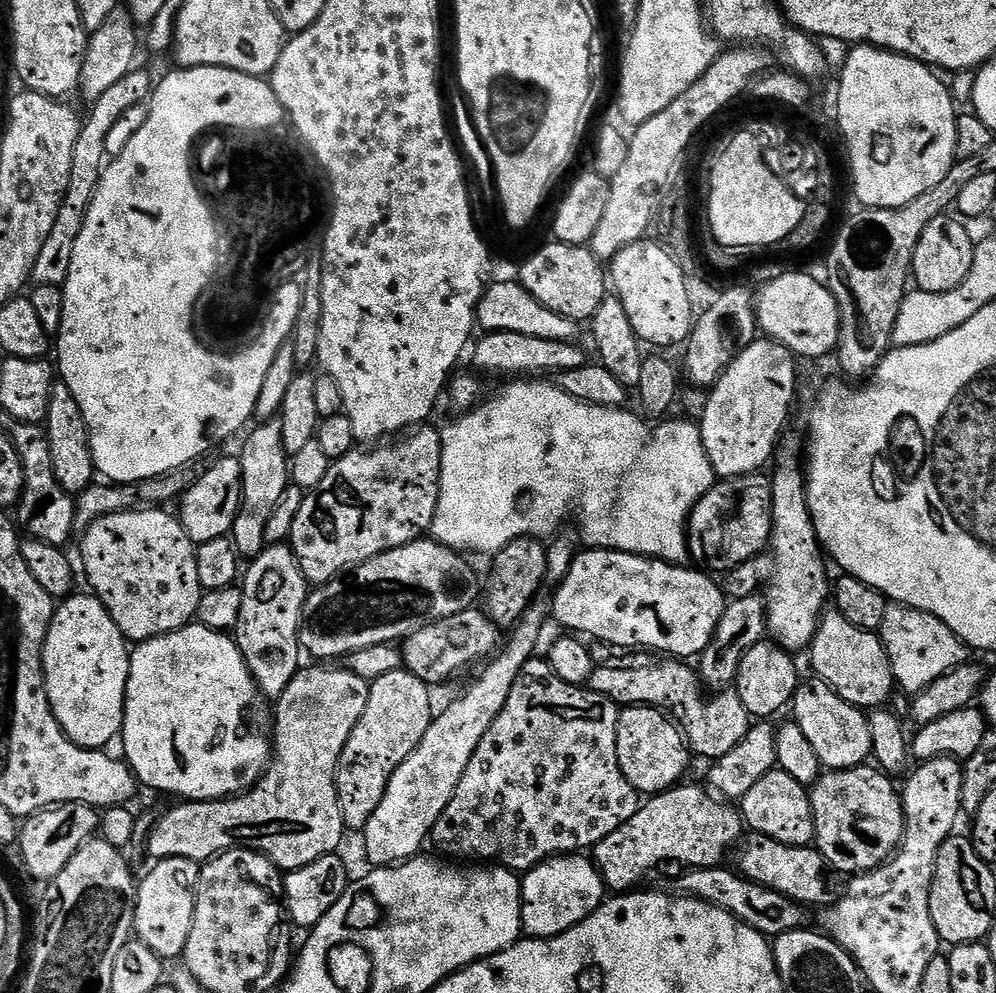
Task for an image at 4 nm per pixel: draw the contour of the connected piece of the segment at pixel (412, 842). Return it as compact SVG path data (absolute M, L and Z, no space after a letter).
M537 599L511 629L513 632L508 645L506 640L503 647L483 665L484 673L441 716L439 713L433 719L414 754L394 770L386 786L386 794L382 794L382 802L378 802L378 810L370 814L370 822L366 822L362 830L369 865L391 868L421 855L423 848L420 847L429 843L434 822L438 822L438 818L442 818L442 810L450 806L450 798L454 798L454 790L458 790L458 782L462 782L462 774L466 774L466 766L470 766L470 758L474 758L478 742L486 738L486 730L494 726L494 718L502 714L502 706L506 706L506 698L510 698L510 690L524 671L526 662L537 655L540 631L549 620L549 601Z

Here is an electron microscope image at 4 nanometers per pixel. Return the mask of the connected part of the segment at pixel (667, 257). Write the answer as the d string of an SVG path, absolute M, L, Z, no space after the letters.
M645 238L624 247L609 263L608 272L615 295L621 300L638 340L658 347L655 349L668 350L664 348L678 344L683 345L687 341L692 332L694 313L686 293L685 282L687 278L681 272L680 266L672 260L672 256L666 247L661 243L658 245L650 242L650 240Z

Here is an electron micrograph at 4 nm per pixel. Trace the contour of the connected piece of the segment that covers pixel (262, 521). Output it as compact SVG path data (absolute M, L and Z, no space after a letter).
M260 422L255 426L257 428L252 433L249 431L243 437L244 449L238 452L242 466L240 509L234 518L234 526L230 533L230 539L236 545L237 552L244 558L256 556L265 548L266 522L270 522L270 514L274 514L278 498L282 498L290 483L290 456L282 446L279 423Z

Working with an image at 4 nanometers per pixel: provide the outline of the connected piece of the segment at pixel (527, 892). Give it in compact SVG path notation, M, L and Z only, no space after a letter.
M569 854L567 856L553 856L551 860L544 860L537 868L523 873L520 889L520 922L523 931L532 938L547 938L561 936L575 924L580 924L594 911L601 907L606 899L604 879L595 863L587 855Z

